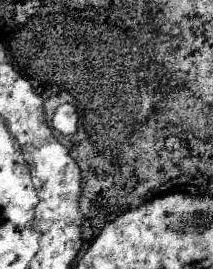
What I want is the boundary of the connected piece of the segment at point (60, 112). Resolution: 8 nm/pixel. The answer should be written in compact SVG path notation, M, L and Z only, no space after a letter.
M61 105L55 111L51 125L63 135L73 135L77 131L77 125L79 125L79 115L77 115L75 107L73 105Z

